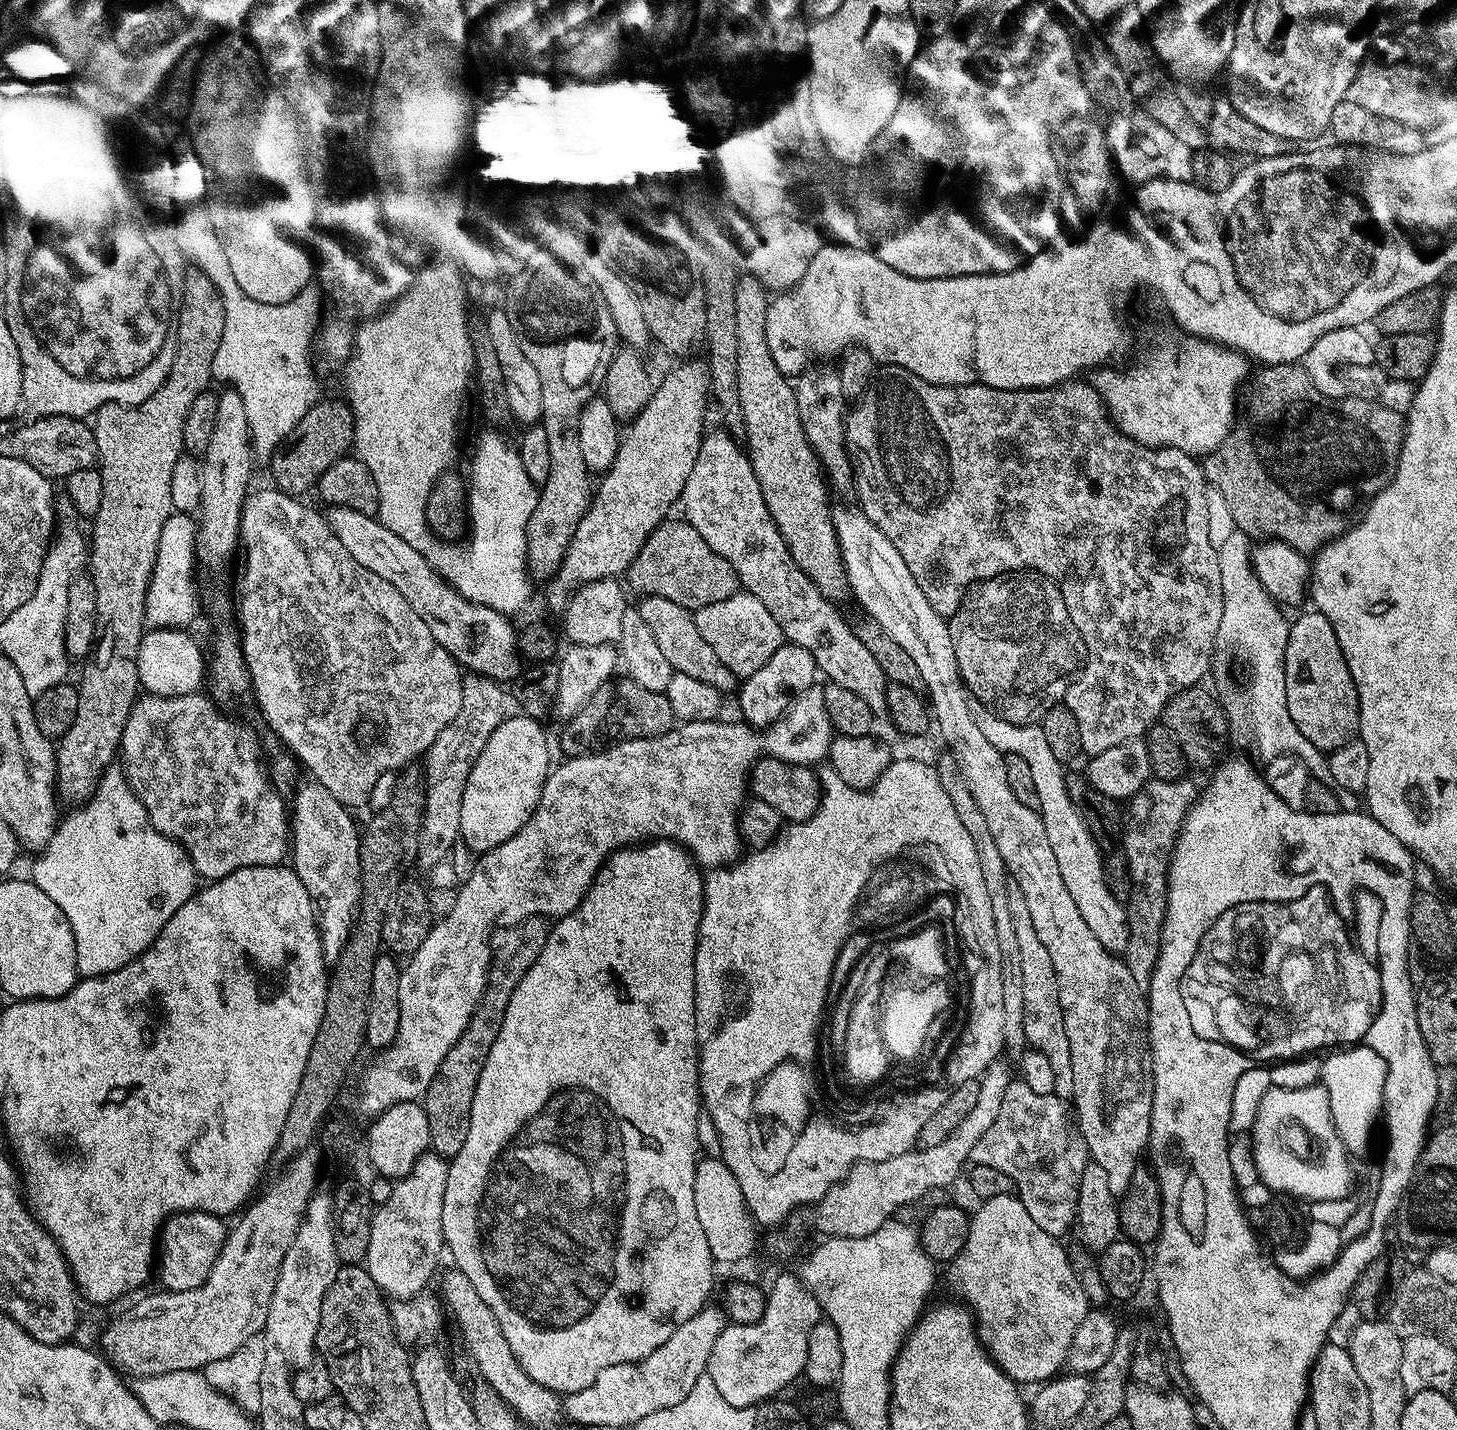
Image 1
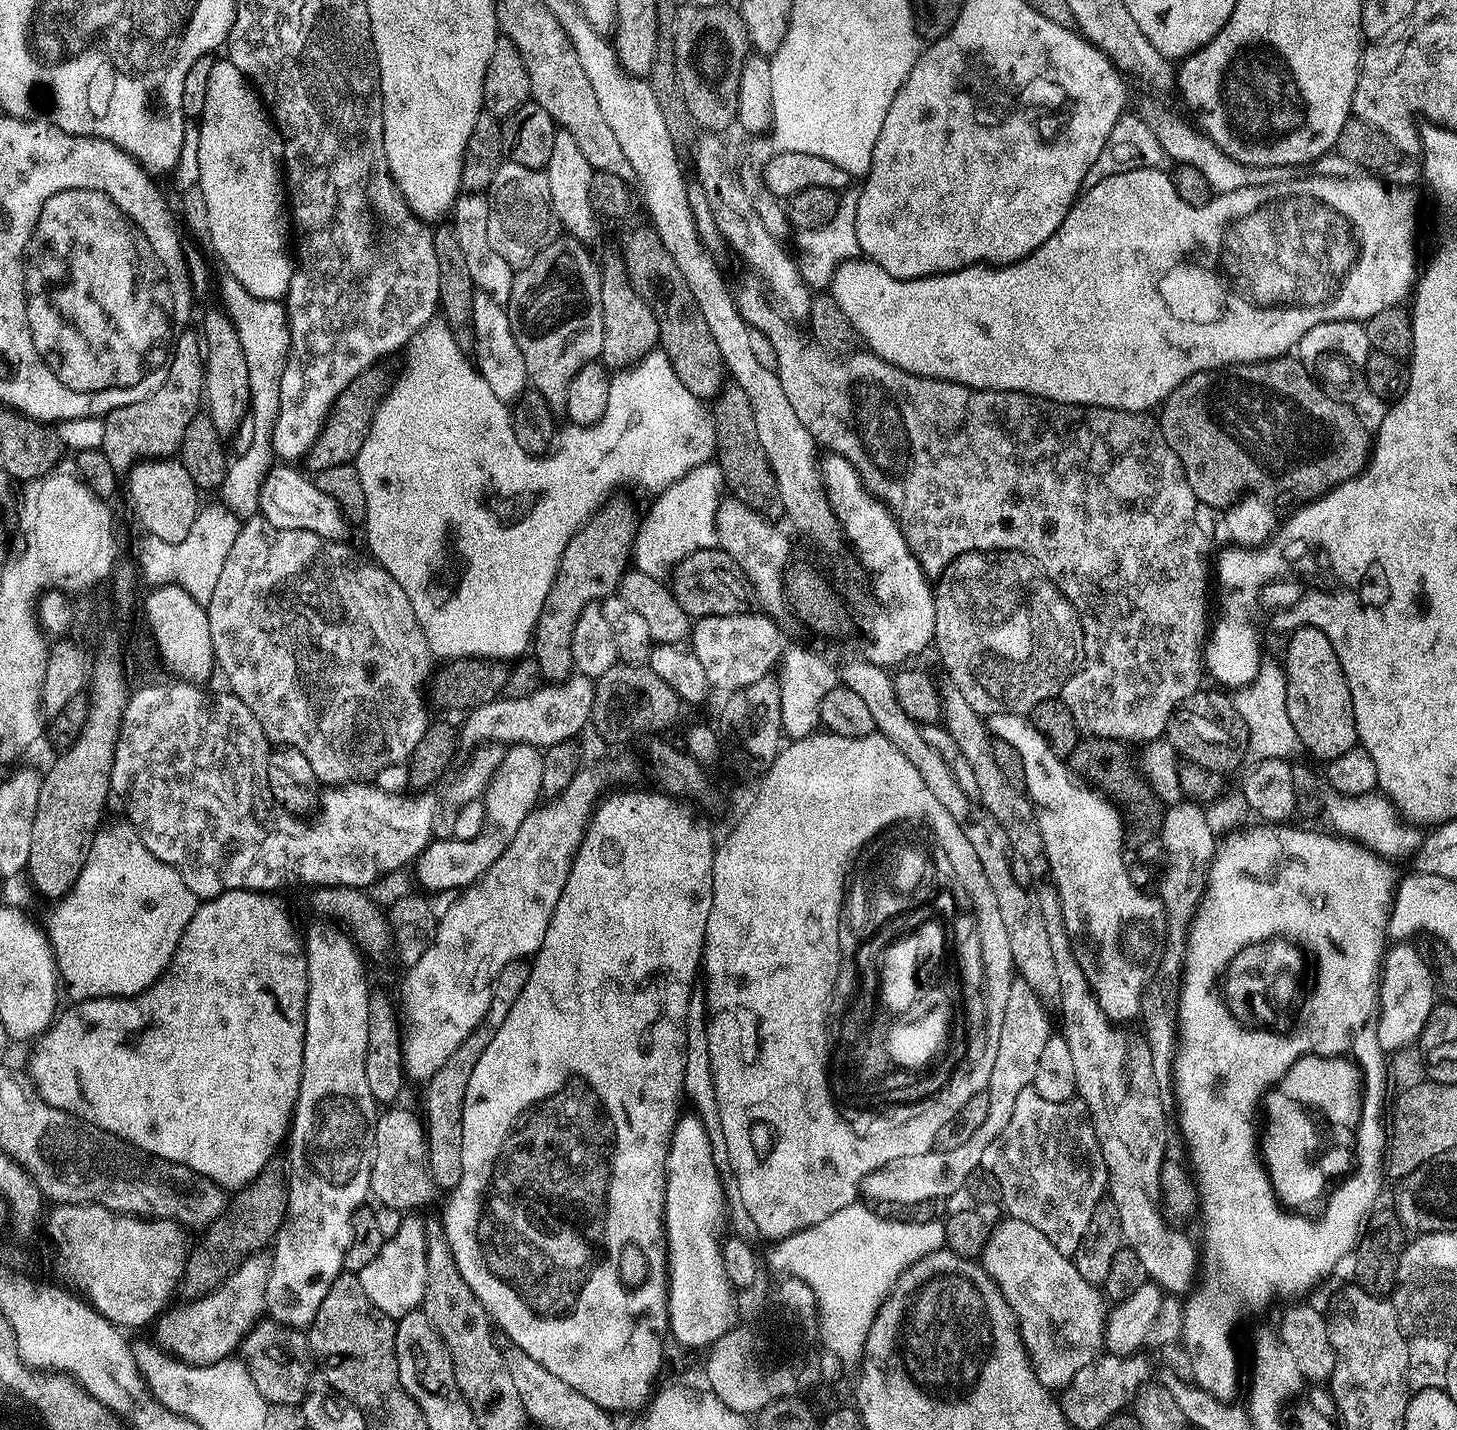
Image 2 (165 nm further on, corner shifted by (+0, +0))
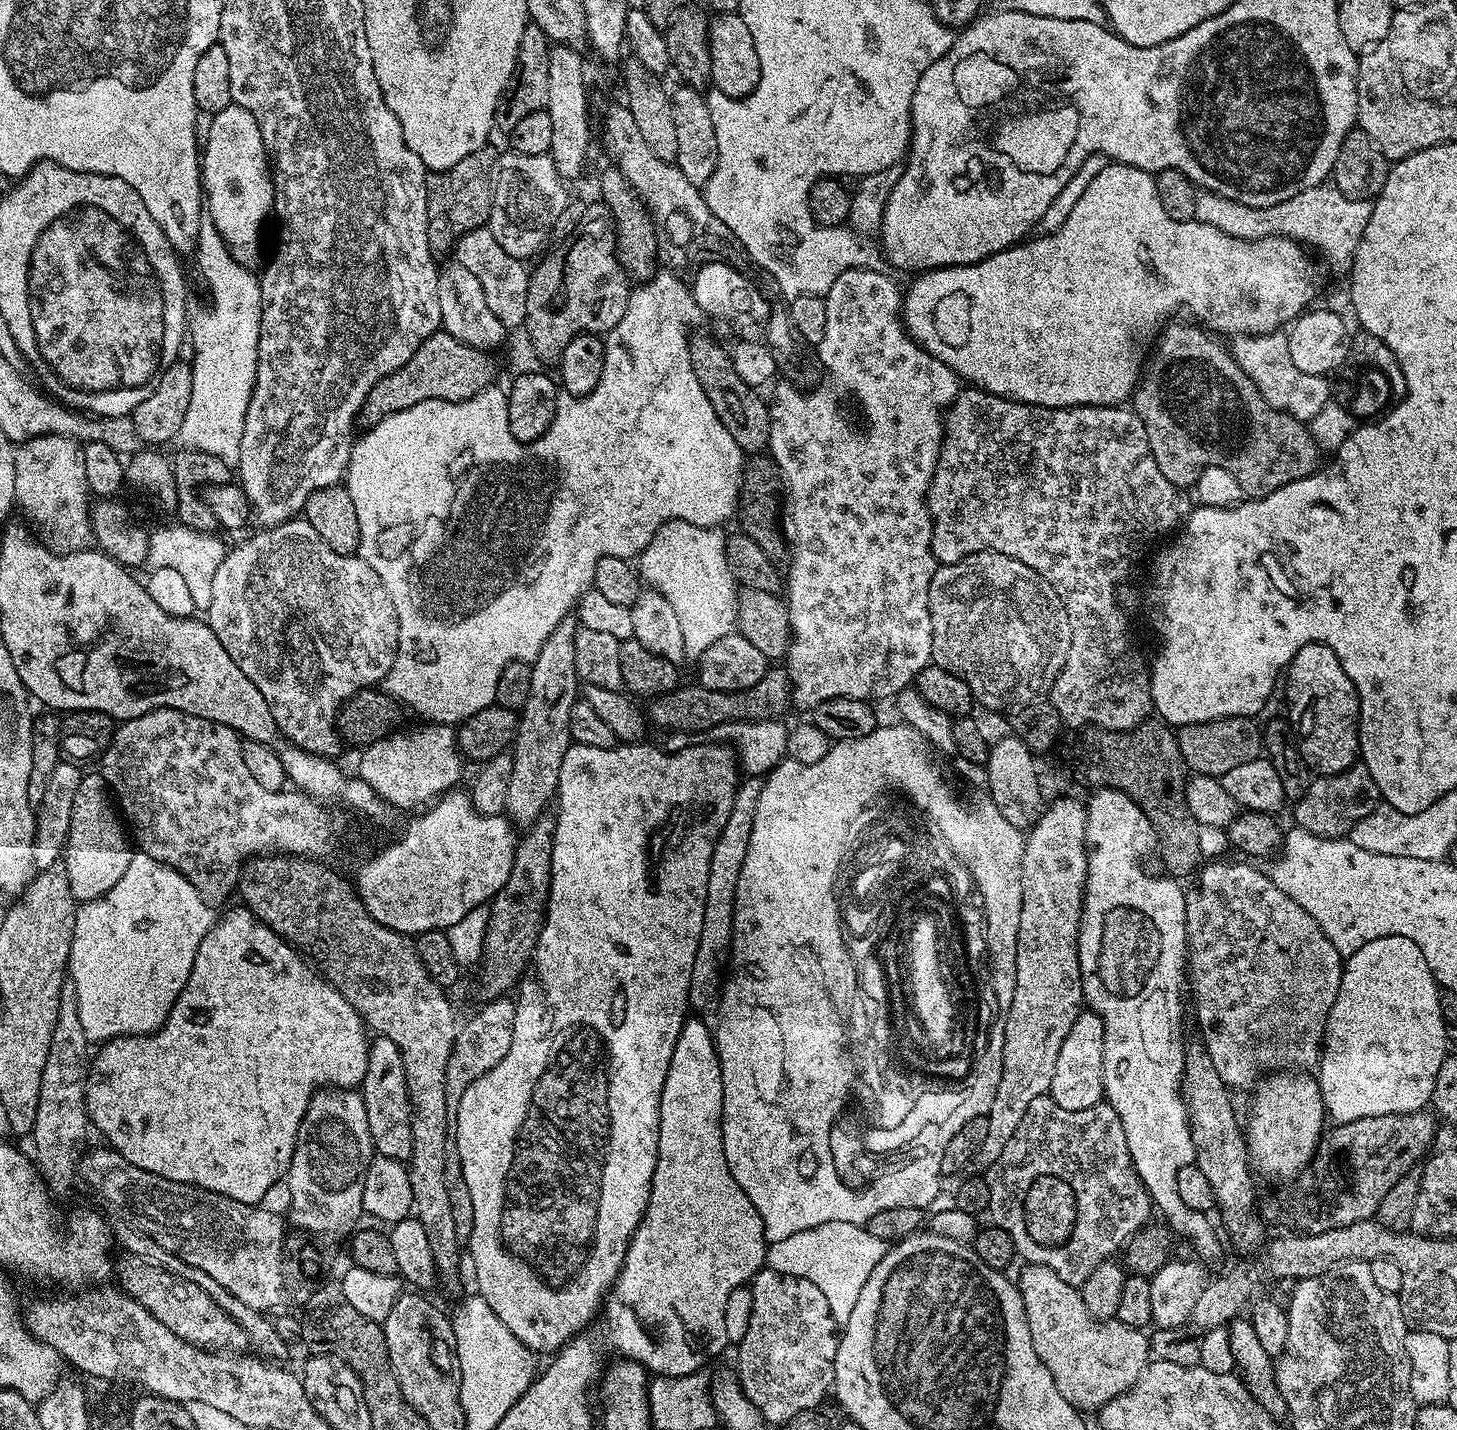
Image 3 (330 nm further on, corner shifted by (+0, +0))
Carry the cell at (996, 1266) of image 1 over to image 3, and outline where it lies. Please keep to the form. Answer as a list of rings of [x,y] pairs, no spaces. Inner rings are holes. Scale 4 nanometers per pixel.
[[[1025,1263],[1023,1267],[1018,1287],[1026,1310],[1026,1322],[1030,1326],[1030,1338],[1038,1358],[1042,1358],[1046,1370],[1050,1370],[1050,1378],[1054,1378],[1054,1386],[1058,1386],[1062,1398],[1075,1408],[1098,1410],[1110,1402],[1110,1398],[1118,1398],[1118,1394],[1130,1390],[1150,1362],[1149,1337],[1141,1329],[1126,1326],[1115,1318],[1103,1322],[1094,1319],[1090,1310],[1086,1310],[1086,1302],[1082,1302],[1079,1287],[1062,1282],[1054,1270],[1041,1264]]]

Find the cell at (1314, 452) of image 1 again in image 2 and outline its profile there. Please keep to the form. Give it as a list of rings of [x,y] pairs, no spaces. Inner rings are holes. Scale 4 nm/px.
[[[1285,354],[1276,357],[1275,360],[1259,360],[1256,364],[1227,364],[1225,368],[1211,368],[1199,372],[1186,378],[1186,382],[1182,382],[1182,386],[1178,386],[1178,390],[1174,390],[1174,394],[1167,396],[1160,405],[1158,423],[1162,438],[1166,438],[1166,446],[1170,446],[1174,454],[1178,454],[1178,462],[1182,464],[1186,482],[1190,482],[1190,490],[1194,490],[1197,501],[1203,507],[1205,504],[1208,508],[1223,510],[1245,492],[1262,498],[1277,510],[1288,507],[1291,509],[1293,506],[1311,504],[1319,496],[1325,496],[1332,488],[1359,476],[1364,471],[1370,455],[1370,434],[1360,425],[1347,403],[1335,401],[1334,398],[1325,395],[1303,360],[1299,358],[1291,360],[1292,358],[1291,355]]]

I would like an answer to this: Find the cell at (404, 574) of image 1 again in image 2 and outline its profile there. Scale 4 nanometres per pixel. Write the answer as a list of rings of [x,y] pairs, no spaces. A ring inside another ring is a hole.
[[[273,466],[264,475],[260,486],[259,515],[270,526],[282,530],[310,530],[327,540],[343,541],[346,521],[340,507],[328,494],[318,490],[315,479],[303,476],[296,466]]]

